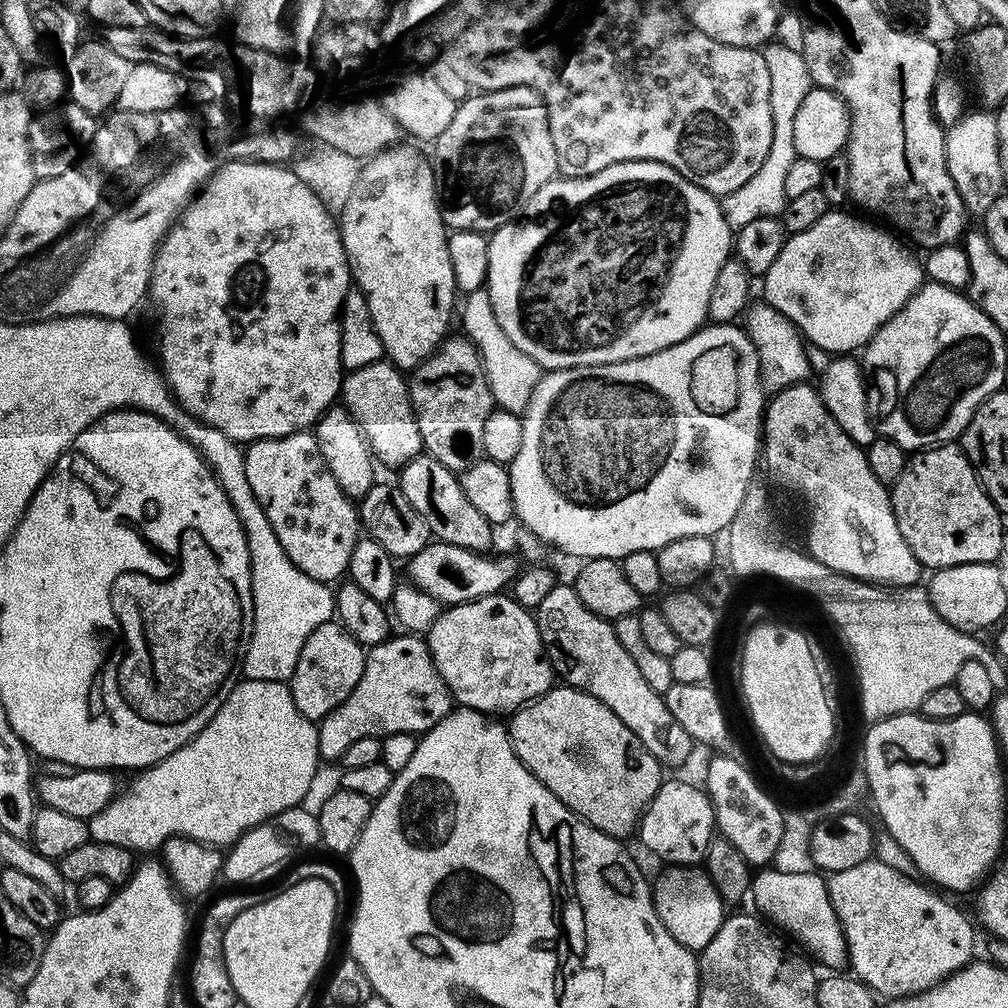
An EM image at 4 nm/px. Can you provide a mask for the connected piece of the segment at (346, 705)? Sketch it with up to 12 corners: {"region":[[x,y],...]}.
{"region":[[416,634],[367,649],[319,721],[321,761],[358,738],[426,733],[452,694]]}

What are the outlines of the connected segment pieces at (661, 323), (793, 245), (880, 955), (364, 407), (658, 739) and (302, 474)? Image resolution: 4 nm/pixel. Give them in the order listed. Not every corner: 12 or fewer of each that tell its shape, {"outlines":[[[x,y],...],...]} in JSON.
{"outlines":[[[653,160],[553,178],[488,236],[541,369],[708,320],[721,201]],[[829,210],[793,232],[763,299],[852,354],[924,269],[887,227]],[[870,858],[831,873],[851,971],[907,998],[973,959],[973,921]],[[351,369],[343,407],[393,470],[422,452],[401,369]],[[557,582],[534,609],[553,673],[665,769],[694,741],[615,627]],[[311,431],[247,445],[286,558],[331,585],[362,532]]]}

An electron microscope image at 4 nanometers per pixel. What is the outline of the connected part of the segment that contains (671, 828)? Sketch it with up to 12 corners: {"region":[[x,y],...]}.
{"region":[[665,779],[638,825],[672,866],[696,866],[714,837],[703,787]]}

